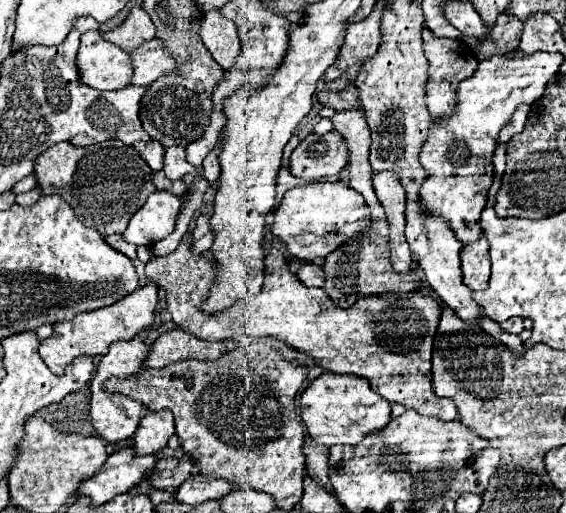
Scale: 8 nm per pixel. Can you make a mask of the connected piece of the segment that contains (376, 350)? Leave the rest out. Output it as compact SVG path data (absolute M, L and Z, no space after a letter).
M191 234L177 246L175 252L163 258L151 258L145 266L145 274L149 280L157 282L167 294L167 310L177 326L189 330L197 338L203 340L227 340L233 338L241 346L247 346L253 338L259 336L275 336L285 344L303 350L315 358L319 366L335 374L357 374L369 380L371 388L389 402L399 402L407 408L417 410L423 416L437 416L441 420L455 420L457 408L453 400L439 398L433 392L431 382L431 352L433 352L433 338L439 320L439 302L433 296L415 296L409 294L405 298L359 298L351 308L339 308L321 288L307 288L299 282L299 278L291 272L287 256L279 248L269 248L265 254L265 282L259 296L243 302L235 302L231 308L223 312L207 314L201 310L205 304L211 282L217 276L217 266L211 254L193 254L191 248Z

